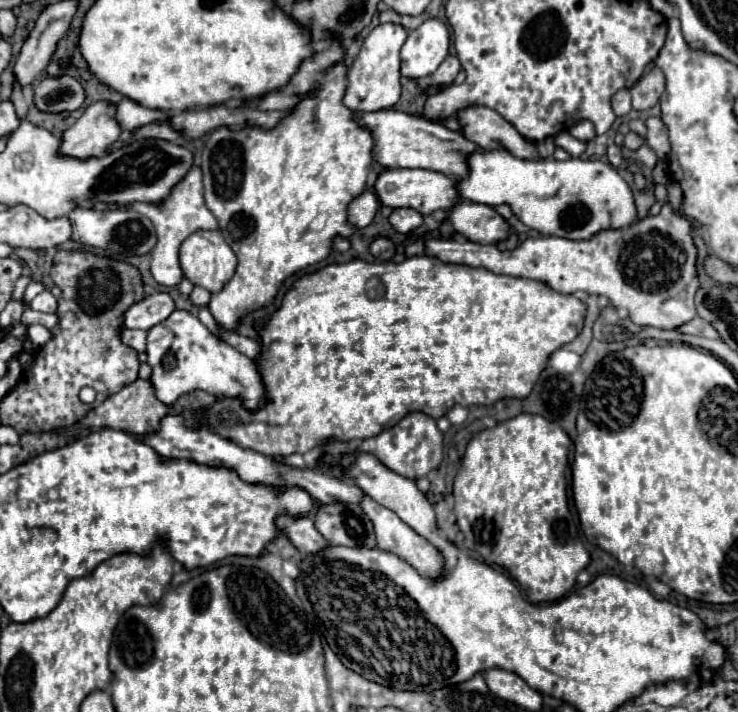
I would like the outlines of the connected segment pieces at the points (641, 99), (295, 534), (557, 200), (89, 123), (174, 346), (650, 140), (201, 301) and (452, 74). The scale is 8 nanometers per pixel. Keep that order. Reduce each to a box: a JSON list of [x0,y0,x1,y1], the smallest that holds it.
[[631,67,665,111],[275,515,327,555],[455,149,637,241],[59,103,121,159],[147,309,269,413],[645,117,671,159],[189,287,211,307],[431,55,461,85]]

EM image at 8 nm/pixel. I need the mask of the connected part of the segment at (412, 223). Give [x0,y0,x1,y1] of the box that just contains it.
[389,207,423,235]

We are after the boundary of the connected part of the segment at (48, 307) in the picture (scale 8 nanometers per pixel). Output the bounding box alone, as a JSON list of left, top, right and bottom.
[29,289,57,313]

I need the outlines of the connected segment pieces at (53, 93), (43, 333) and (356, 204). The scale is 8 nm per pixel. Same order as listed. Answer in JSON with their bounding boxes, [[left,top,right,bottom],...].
[[33,75,85,113],[29,325,49,349],[349,189,379,227]]

